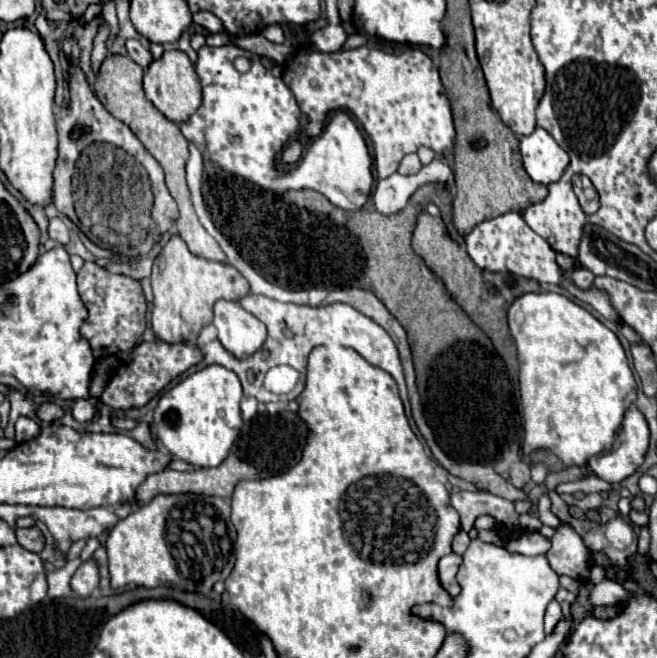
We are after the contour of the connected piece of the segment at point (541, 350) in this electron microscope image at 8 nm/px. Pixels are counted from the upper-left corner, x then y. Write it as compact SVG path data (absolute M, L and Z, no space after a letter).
M523 294L509 306L509 328L517 346L523 406L523 456L537 448L551 450L565 466L587 466L589 458L611 450L625 410L637 398L637 386L617 336L573 300L553 294Z

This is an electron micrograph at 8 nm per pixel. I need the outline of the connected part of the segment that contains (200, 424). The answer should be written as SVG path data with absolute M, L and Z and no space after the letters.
M215 364L197 370L161 396L153 410L153 434L177 460L195 468L219 466L229 454L243 424L239 410L241 398L241 382L231 370Z

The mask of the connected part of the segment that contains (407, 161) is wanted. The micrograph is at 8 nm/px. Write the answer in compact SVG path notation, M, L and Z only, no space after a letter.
M407 154L399 166L399 172L401 174L417 174L421 168L421 162L419 162L419 156L417 154Z

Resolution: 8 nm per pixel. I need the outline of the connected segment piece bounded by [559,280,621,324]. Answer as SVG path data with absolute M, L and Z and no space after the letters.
M569 280L561 282L559 286L561 286L561 288L565 288L573 298L581 300L583 304L593 306L593 308L595 308L603 318L607 318L607 320L611 320L611 322L615 322L615 324L621 320L621 318L619 318L619 314L617 314L617 310L615 310L615 308L613 308L613 304L611 304L609 294L607 294L605 290L589 288L587 292L583 292L583 290L579 290L577 286L573 286L573 282L569 282Z

